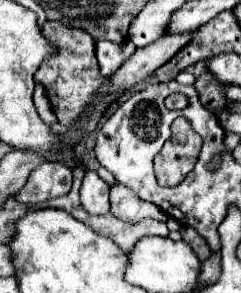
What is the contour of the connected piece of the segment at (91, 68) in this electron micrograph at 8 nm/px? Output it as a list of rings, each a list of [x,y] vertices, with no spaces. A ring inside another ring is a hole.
[[[47,21],[43,25],[43,37],[49,43],[59,43],[59,49],[41,63],[39,71],[35,73],[35,79],[45,85],[59,123],[67,125],[77,119],[77,115],[85,109],[87,103],[91,103],[91,97],[101,87],[105,77],[101,77],[99,65],[95,61],[95,41],[85,31],[65,27],[59,21]]]

